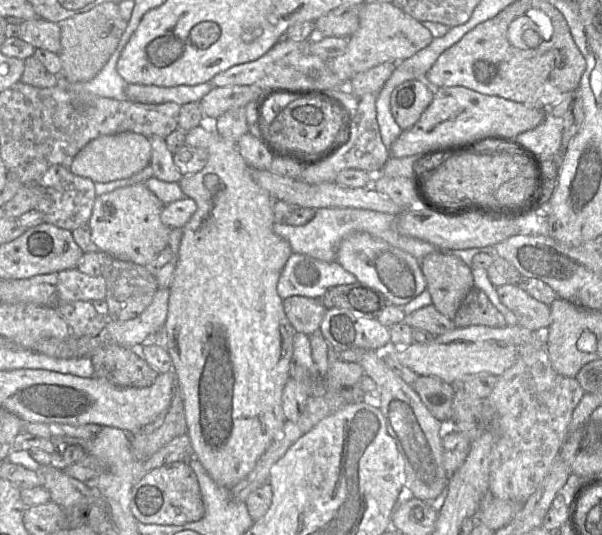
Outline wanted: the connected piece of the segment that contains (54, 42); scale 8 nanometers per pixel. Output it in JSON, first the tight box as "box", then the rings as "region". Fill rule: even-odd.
{"box":[19,18,61,53],"region":[[[42,18],[23,20],[19,25],[19,37],[34,48],[42,48],[59,53],[61,49],[61,28],[55,23]]]}

